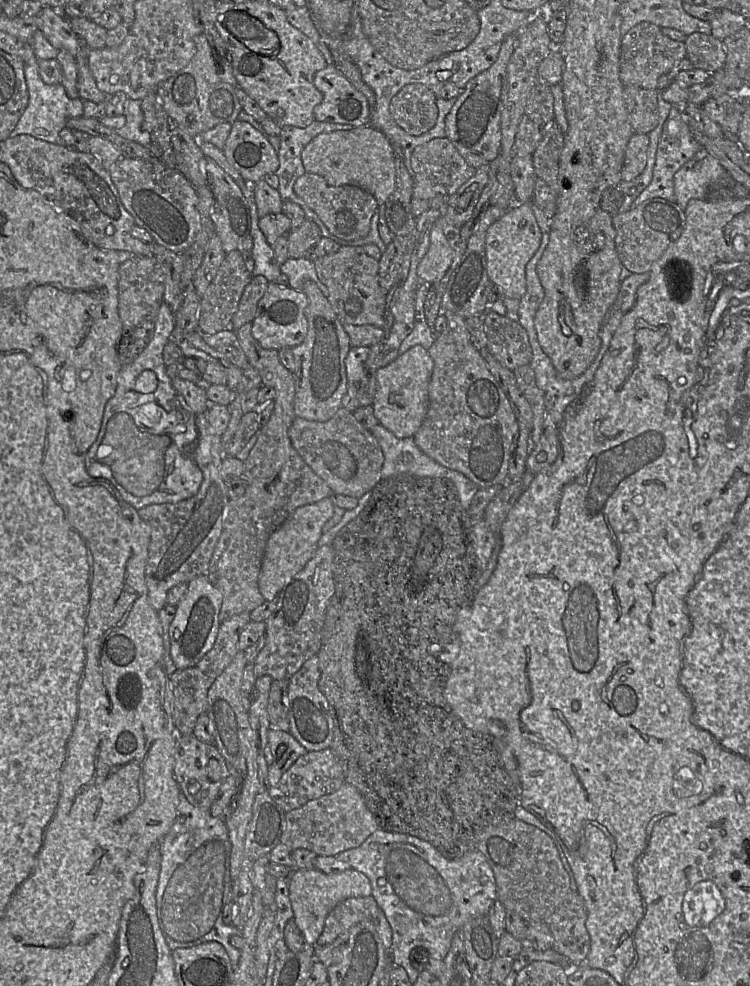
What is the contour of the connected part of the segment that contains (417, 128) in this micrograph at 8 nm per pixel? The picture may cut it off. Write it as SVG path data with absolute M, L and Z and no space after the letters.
M423 84L406 85L393 97L390 113L406 133L420 136L436 125L437 100L435 93Z

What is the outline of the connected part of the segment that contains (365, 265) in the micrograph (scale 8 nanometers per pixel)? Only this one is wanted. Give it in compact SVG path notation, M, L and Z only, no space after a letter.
M341 246L337 252L315 259L314 266L318 279L327 287L328 301L342 324L384 327L387 292L379 284L379 260L368 255L363 247Z

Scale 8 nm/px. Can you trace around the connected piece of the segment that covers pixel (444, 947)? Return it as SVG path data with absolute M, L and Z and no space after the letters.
M376 829L360 846L335 855L336 859L348 863L351 868L363 873L370 880L372 896L384 912L392 930L390 960L394 965L407 968L410 956L428 956L443 960L450 950L454 935L461 932L469 921L488 915L498 899L494 872L486 857L473 849L456 859L444 857L431 843L417 837L389 833Z

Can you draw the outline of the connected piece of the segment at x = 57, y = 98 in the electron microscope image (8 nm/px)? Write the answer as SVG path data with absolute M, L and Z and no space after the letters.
M38 62L25 63L24 71L28 90L28 105L11 132L10 137L27 134L39 140L65 146L59 133L66 127L68 119L83 116L84 100L80 97L76 99L69 98L61 84L49 85L44 83L39 75Z

